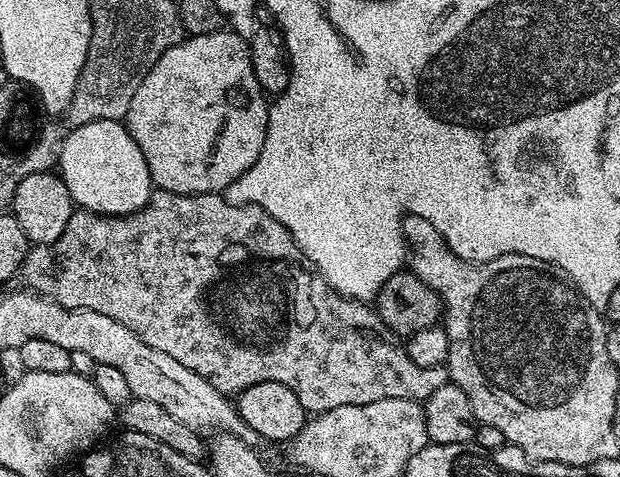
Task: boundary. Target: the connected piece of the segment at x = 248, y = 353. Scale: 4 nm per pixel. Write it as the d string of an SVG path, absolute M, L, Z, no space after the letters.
M156 190L151 199L139 211L128 215L98 215L96 211L72 210L69 225L65 225L65 233L52 243L41 243L32 246L27 252L21 279L32 291L47 295L66 307L73 309L93 309L93 313L105 313L105 317L113 317L113 321L121 321L125 329L133 329L145 345L153 345L153 349L161 349L161 353L169 353L169 357L181 361L185 369L193 369L213 389L228 397L237 397L245 389L262 383L285 385L297 393L297 401L301 401L304 411L318 413L329 409L341 409L341 405L369 405L369 401L385 401L389 397L422 401L429 393L441 389L441 385L449 382L446 366L423 368L410 359L404 340L394 335L381 321L374 306L358 299L348 299L340 291L334 291L327 278L315 270L313 264L303 255L303 250L277 217L273 217L263 207L255 207L252 203L237 205L231 203L222 194L214 195L178 195L168 191Z

